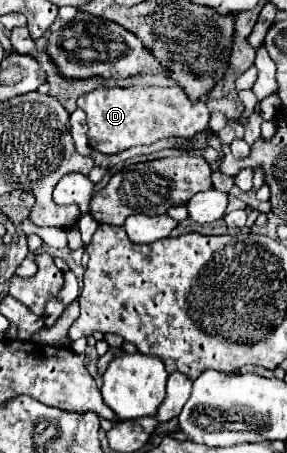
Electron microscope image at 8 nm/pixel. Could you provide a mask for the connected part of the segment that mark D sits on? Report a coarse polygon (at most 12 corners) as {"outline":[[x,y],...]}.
{"outline":[[182,87],[82,95],[90,147],[116,155],[192,137],[210,111]]}

